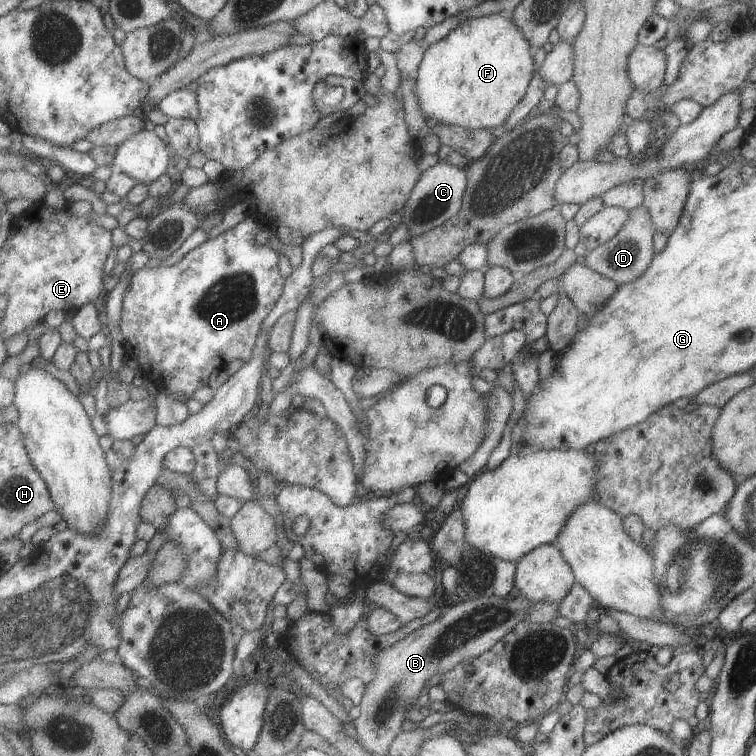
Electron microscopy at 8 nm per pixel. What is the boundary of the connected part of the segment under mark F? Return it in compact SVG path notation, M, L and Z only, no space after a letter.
M504 12L475 17L456 28L447 38L432 44L420 64L415 94L429 121L439 125L459 125L466 129L494 129L507 124L508 118L528 93L533 80L533 48L524 32Z

